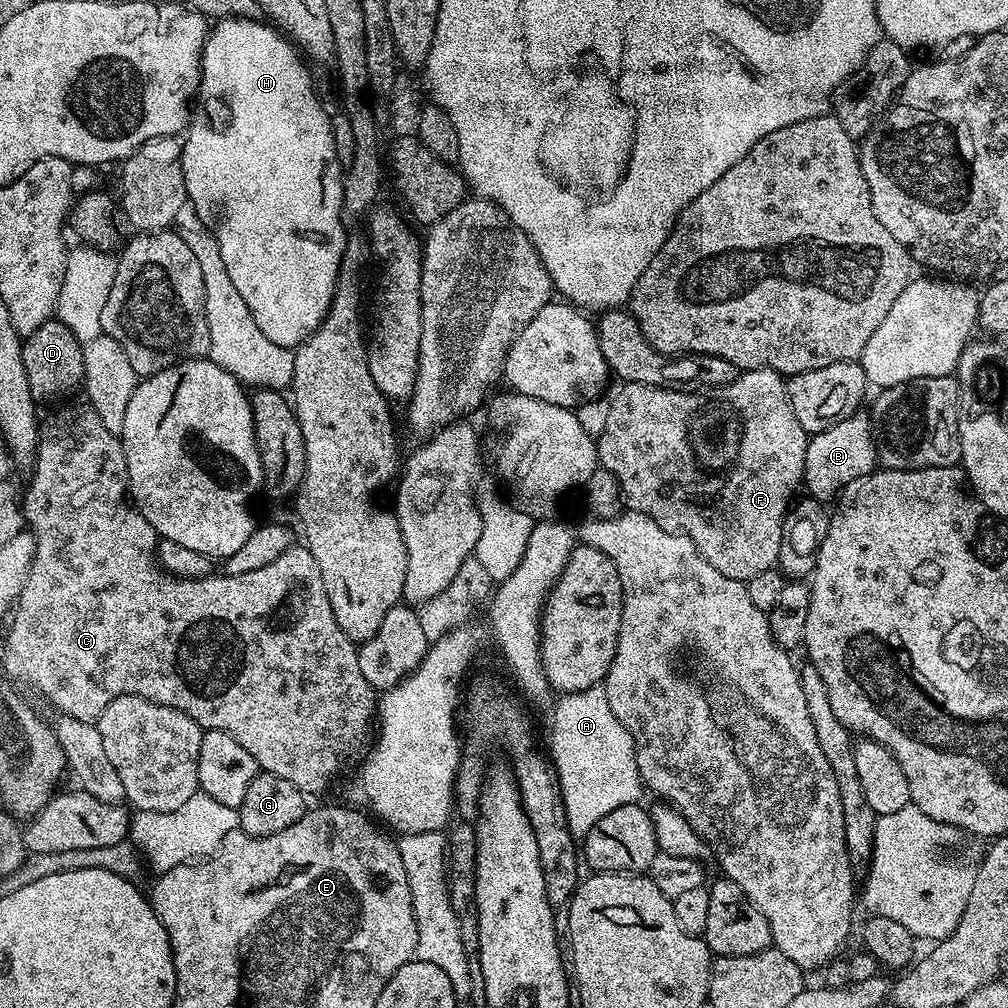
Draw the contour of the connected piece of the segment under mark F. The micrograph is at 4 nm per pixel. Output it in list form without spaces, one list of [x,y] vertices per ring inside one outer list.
[[[750,368],[741,371],[736,380],[728,384],[726,407],[740,419],[740,445],[731,468],[708,475],[697,464],[696,455],[689,451],[685,439],[696,413],[702,408],[699,391],[626,383],[619,387],[616,397],[608,404],[604,425],[595,442],[599,467],[614,474],[620,484],[623,503],[633,512],[646,514],[655,524],[662,526],[662,530],[688,536],[702,558],[706,558],[718,574],[726,574],[726,578],[746,582],[754,578],[754,574],[762,574],[762,570],[777,567],[784,515],[793,503],[796,487],[799,489],[804,479],[806,446],[810,439],[810,433],[800,425],[798,418],[794,418],[785,377],[769,368]]]

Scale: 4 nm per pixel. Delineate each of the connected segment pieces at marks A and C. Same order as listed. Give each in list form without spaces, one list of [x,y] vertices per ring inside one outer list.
[[[603,683],[590,686],[586,690],[565,692],[552,708],[552,752],[550,760],[554,765],[554,775],[560,781],[560,793],[564,799],[566,822],[570,826],[573,837],[583,838],[587,832],[610,810],[618,810],[623,804],[635,804],[641,798],[642,785],[638,774],[638,758],[634,738],[618,718],[614,718],[614,710],[610,710],[610,702],[606,702],[606,690]]]
[[[84,402],[72,404],[69,408],[60,408],[45,420],[43,417],[38,428],[36,459],[30,475],[32,481],[29,482],[28,489],[23,489],[22,499],[24,519],[32,537],[36,539],[36,553],[30,566],[30,574],[10,616],[12,625],[9,626],[8,637],[4,640],[3,675],[17,685],[29,684],[30,687],[37,688],[57,708],[57,713],[78,720],[95,722],[102,710],[110,702],[114,702],[114,698],[123,696],[146,698],[155,704],[182,710],[182,714],[194,718],[200,728],[222,730],[230,734],[230,738],[234,738],[238,746],[243,746],[254,757],[257,769],[278,774],[278,778],[286,778],[286,782],[290,782],[302,793],[322,791],[339,774],[340,767],[344,764],[344,755],[351,748],[358,747],[363,742],[368,727],[369,732],[373,727],[374,717],[378,712],[378,692],[370,686],[370,682],[366,682],[366,677],[358,667],[357,645],[346,638],[346,634],[342,634],[342,626],[338,626],[338,618],[334,618],[334,610],[330,610],[330,598],[326,598],[326,586],[322,586],[322,570],[318,570],[318,562],[314,562],[314,554],[310,554],[307,546],[288,548],[284,554],[274,558],[274,562],[269,562],[262,566],[262,570],[254,570],[250,574],[209,574],[199,576],[196,580],[171,576],[156,560],[156,531],[130,503],[128,467],[120,437],[117,433],[106,430],[106,426],[102,426],[102,418],[98,418],[98,414],[94,414],[94,410]]]

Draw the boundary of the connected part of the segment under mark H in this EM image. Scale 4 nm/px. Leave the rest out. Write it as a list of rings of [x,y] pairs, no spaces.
[[[227,16],[224,20],[215,21],[204,43],[204,56],[200,60],[200,91],[188,122],[186,135],[182,140],[184,149],[181,160],[187,203],[192,204],[194,210],[198,210],[198,218],[202,218],[205,229],[211,232],[212,237],[218,242],[222,250],[222,262],[226,266],[226,274],[230,274],[230,282],[234,282],[234,290],[242,294],[242,299],[249,307],[254,316],[254,323],[262,330],[262,334],[266,334],[266,338],[270,338],[270,342],[274,342],[279,348],[293,350],[299,348],[300,343],[310,334],[314,334],[314,330],[318,330],[325,314],[328,313],[336,289],[336,280],[340,277],[340,263],[344,257],[346,243],[345,221],[342,219],[344,177],[342,165],[338,162],[338,154],[334,150],[332,116],[320,105],[320,100],[316,97],[316,88],[312,85],[312,76],[308,73],[303,59],[305,60],[305,57],[297,51],[293,41],[277,31],[271,23],[242,20],[239,16]]]

